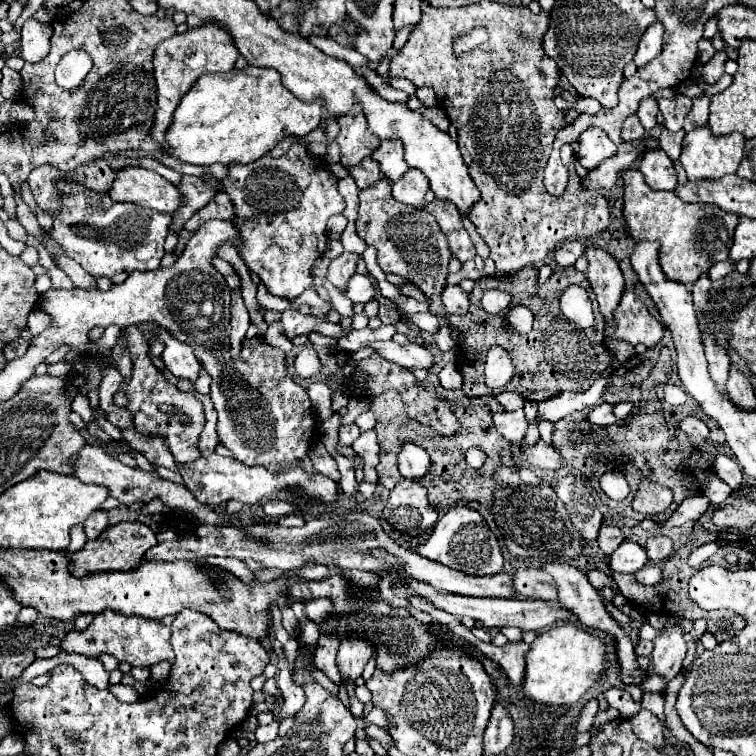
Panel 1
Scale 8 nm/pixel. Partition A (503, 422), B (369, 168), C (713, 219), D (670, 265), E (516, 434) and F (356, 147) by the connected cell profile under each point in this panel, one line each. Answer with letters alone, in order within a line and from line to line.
A E
B
C D
F

